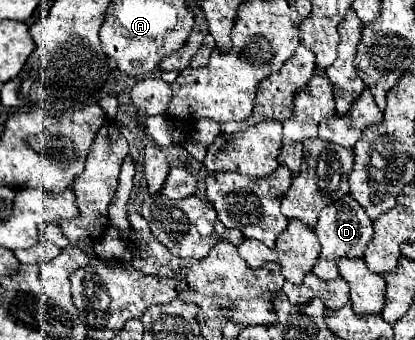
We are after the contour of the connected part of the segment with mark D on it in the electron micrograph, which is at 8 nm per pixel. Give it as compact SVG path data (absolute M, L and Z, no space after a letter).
M346 195L344 199L340 199L340 203L332 203L328 207L324 207L324 211L320 211L320 219L316 225L316 237L322 245L322 253L320 253L320 261L314 267L316 277L320 277L322 281L332 281L338 277L338 259L346 257L346 259L358 259L364 257L364 251L372 239L372 221L368 219L368 215L364 215L364 209L350 197Z

